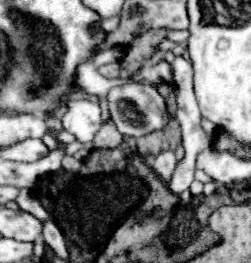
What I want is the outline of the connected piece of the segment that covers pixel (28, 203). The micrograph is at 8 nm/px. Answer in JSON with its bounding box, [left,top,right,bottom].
[16,188,52,221]

